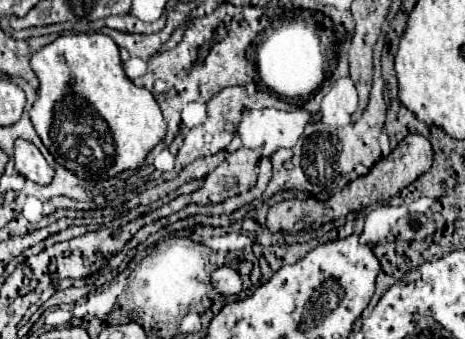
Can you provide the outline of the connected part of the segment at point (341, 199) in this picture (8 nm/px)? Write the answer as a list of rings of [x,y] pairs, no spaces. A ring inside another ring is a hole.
[[[407,135],[387,157],[379,159],[371,171],[363,177],[357,177],[355,181],[351,181],[349,185],[345,185],[339,193],[335,193],[331,199],[327,201],[303,201],[303,199],[287,199],[281,203],[275,203],[273,207],[269,207],[267,213],[267,227],[271,231],[291,231],[297,233],[301,229],[315,229],[327,221],[335,221],[343,215],[347,215],[349,211],[359,211],[371,203],[377,201],[385,201],[393,195],[397,195],[401,189],[405,189],[409,183],[413,183],[417,177],[421,177],[423,173],[427,173],[431,169],[431,161],[433,161],[433,147],[429,143],[427,137],[423,135]]]

